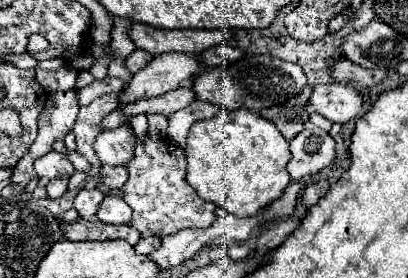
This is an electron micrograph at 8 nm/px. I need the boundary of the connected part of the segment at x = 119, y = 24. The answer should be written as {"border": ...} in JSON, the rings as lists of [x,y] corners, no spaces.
{"border":[[[112,16],[112,42],[110,42],[110,50],[112,50],[112,56],[118,58],[118,56],[128,56],[136,50],[132,38],[130,38],[130,28],[132,28],[132,22],[128,18],[118,18],[118,16]]]}

